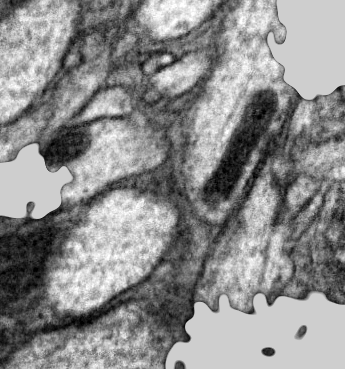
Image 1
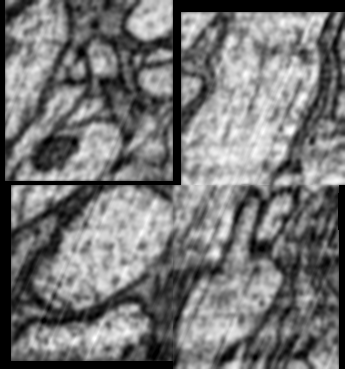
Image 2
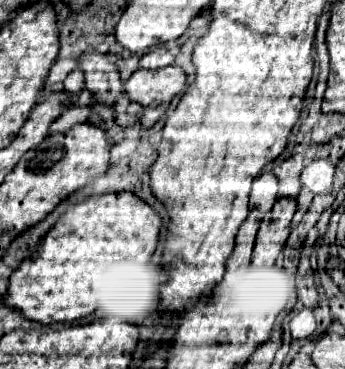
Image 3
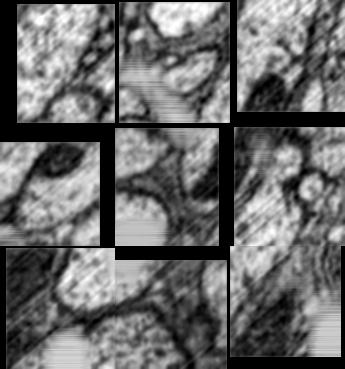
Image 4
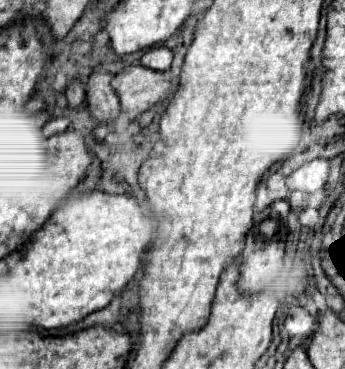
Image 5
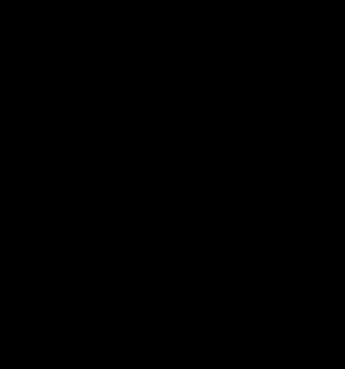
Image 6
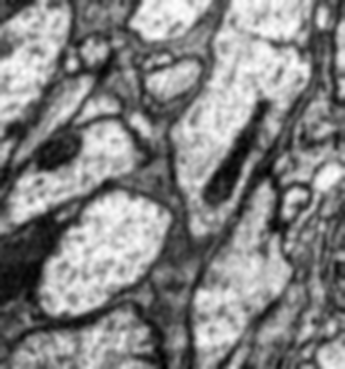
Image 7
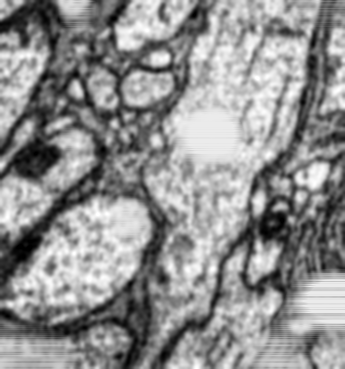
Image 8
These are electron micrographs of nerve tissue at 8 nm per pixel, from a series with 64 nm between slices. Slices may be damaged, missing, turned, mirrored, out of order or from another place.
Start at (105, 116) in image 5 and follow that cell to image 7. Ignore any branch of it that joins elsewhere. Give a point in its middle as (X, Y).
(96, 51)

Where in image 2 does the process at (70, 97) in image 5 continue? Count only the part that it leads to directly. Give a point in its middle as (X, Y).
(79, 72)

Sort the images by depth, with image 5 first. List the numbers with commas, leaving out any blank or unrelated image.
5, 8, 3, 2, 7, 1, 4

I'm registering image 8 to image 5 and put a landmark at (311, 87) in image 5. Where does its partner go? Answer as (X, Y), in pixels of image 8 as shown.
(311, 87)

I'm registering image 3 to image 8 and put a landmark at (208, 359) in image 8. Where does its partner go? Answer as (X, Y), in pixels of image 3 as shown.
(208, 359)

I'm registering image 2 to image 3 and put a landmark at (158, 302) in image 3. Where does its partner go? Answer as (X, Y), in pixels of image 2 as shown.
(168, 294)

